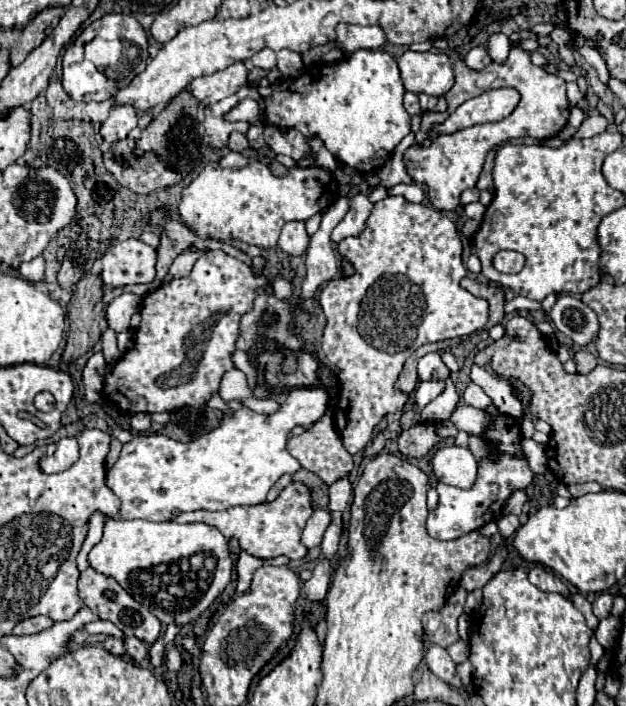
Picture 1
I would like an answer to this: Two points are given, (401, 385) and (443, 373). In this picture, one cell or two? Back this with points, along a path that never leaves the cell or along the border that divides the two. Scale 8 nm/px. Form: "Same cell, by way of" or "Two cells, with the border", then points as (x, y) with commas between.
Two cells, with the border (419, 382), (419, 378), (417, 375), (419, 359), (427, 355), (427, 353), (440, 353)

